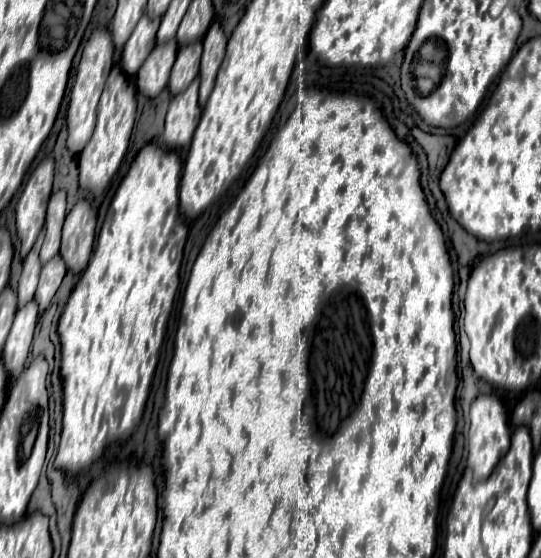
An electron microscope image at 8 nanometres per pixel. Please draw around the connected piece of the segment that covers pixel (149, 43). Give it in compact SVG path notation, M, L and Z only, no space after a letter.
M143 15L141 21L137 23L133 35L129 37L123 49L123 59L121 59L121 67L123 71L127 71L127 75L135 77L139 67L145 63L147 55L153 51L157 29L159 29L159 19L151 21L147 15Z

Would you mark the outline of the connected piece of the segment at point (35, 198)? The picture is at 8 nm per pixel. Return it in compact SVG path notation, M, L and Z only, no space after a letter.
M45 157L29 175L27 185L23 187L23 193L19 197L15 219L17 219L17 235L21 239L21 257L27 257L33 243L37 241L37 235L43 229L47 203L53 187L53 173L55 163L51 157Z

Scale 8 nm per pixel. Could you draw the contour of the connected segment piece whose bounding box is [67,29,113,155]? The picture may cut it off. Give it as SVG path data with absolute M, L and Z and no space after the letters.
M95 29L93 35L89 37L85 49L83 49L83 57L81 57L81 63L77 69L77 79L75 79L75 87L73 87L69 109L67 109L67 129L69 129L67 147L75 155L79 155L79 151L83 151L83 147L87 145L87 139L91 139L91 135L95 131L97 103L99 103L99 97L103 93L103 87L105 87L105 81L107 81L111 67L113 67L111 33L107 29Z

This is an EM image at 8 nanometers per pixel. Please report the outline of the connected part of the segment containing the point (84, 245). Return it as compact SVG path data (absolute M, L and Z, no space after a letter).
M79 201L63 225L61 257L69 271L83 273L89 265L95 243L97 215L87 201Z

